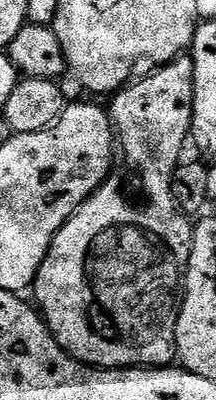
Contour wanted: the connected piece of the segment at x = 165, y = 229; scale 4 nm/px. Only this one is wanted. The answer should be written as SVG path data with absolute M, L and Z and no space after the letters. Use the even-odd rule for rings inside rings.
M180 56L151 73L155 74L132 81L110 99L111 124L128 166L108 174L94 194L55 233L33 287L34 301L59 347L78 362L101 370L167 368L176 357L177 295L191 258L193 222L176 205L171 185L175 167L184 157L183 145L188 145L191 136L193 64L190 57Z

